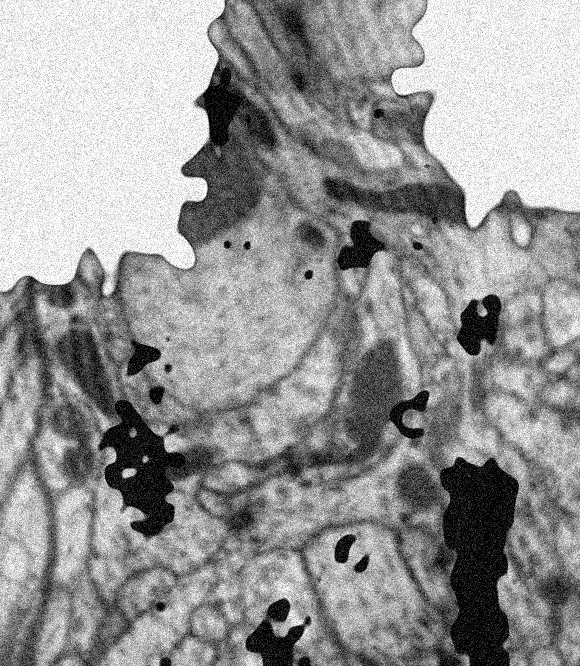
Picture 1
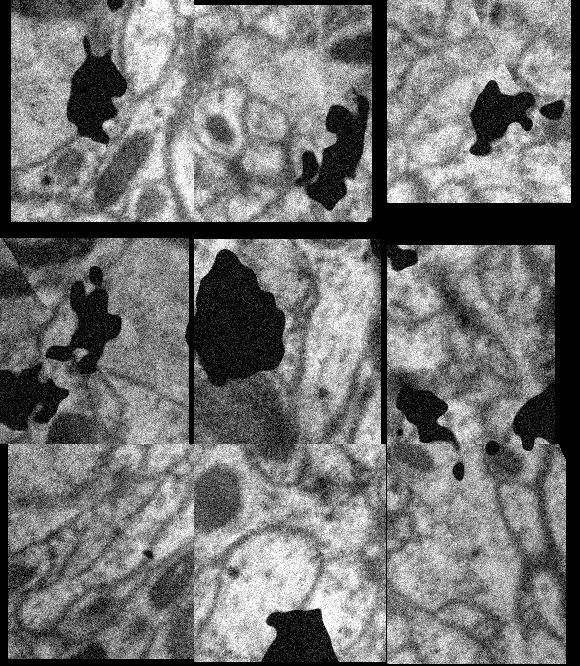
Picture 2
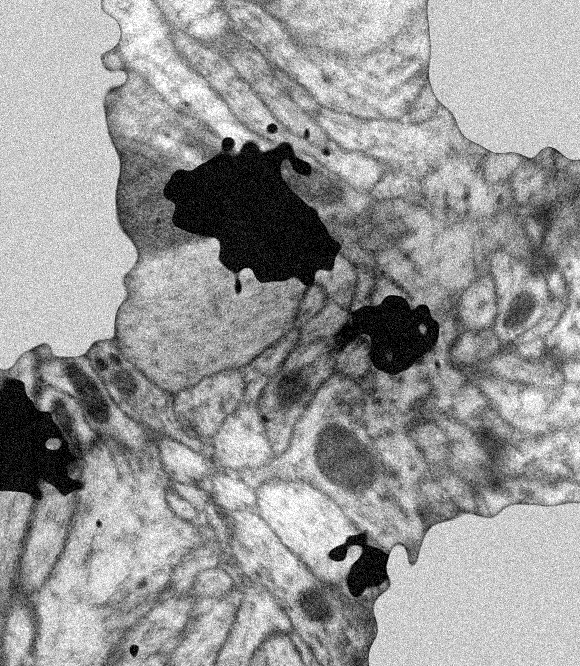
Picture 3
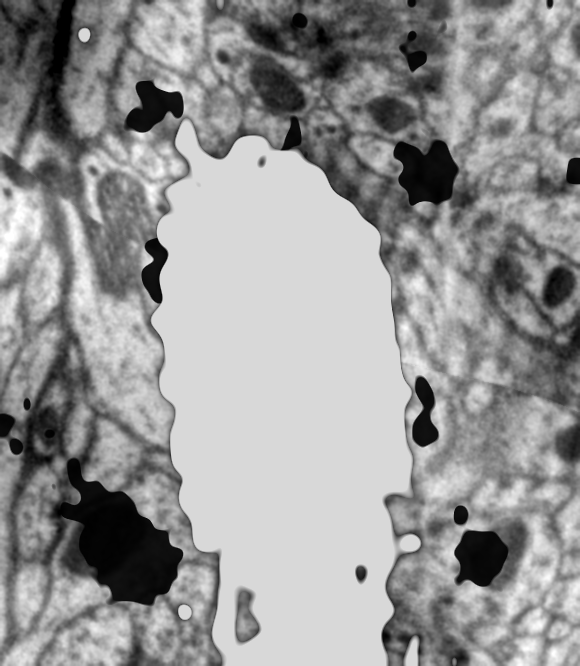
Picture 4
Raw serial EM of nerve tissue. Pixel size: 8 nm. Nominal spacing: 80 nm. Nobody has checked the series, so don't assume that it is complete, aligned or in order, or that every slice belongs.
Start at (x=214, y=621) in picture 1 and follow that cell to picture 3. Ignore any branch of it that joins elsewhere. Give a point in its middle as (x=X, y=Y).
(x=215, y=581)

